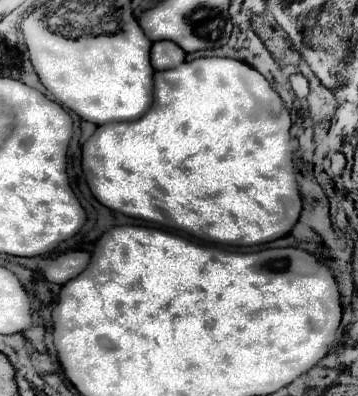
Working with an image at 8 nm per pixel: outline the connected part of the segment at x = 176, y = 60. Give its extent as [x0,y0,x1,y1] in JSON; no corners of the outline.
[151,40,185,70]

